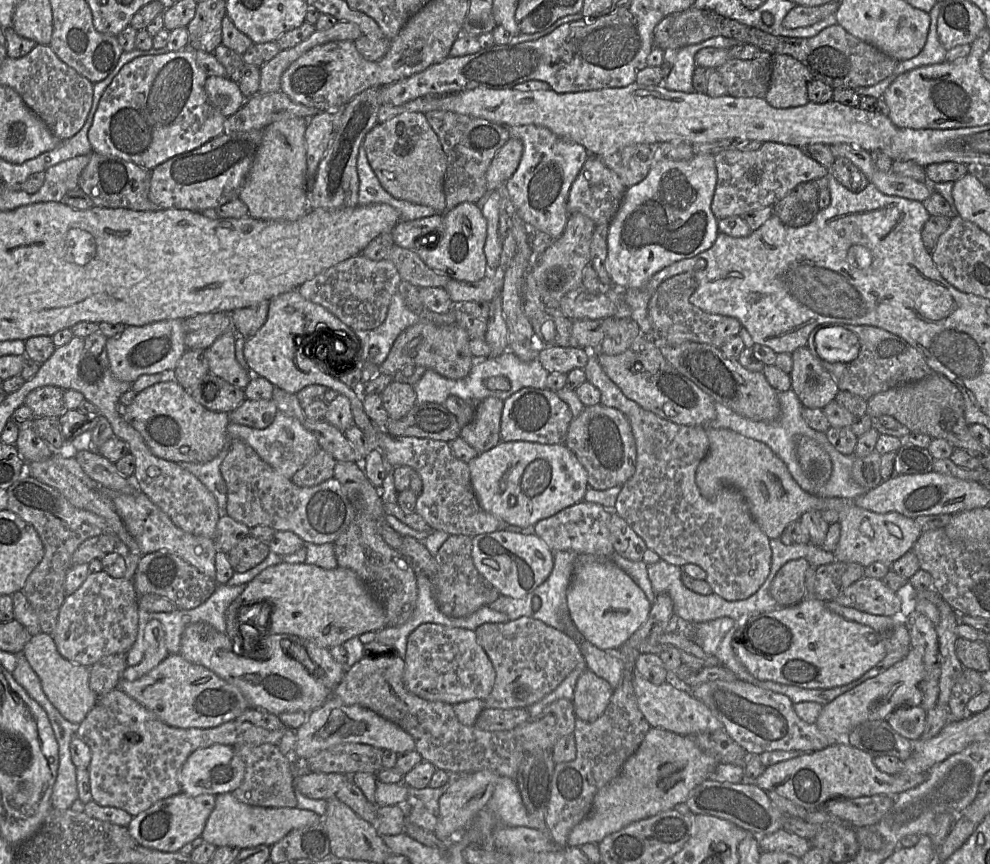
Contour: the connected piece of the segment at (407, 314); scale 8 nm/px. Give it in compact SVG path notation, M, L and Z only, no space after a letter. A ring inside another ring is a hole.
M397 291L389 304L384 322L375 329L354 330L360 340L361 362L381 365L387 358L397 337L410 326L420 321L420 315L410 310ZM373 346L379 348L375 356L370 355Z

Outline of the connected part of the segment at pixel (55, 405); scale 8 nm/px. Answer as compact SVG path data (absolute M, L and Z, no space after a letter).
M43 386L32 390L24 404L36 417L60 417L65 411L64 390L56 386Z

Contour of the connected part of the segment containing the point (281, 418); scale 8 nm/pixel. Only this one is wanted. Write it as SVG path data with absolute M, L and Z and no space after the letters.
M279 410L272 424L265 429L230 422L227 426L227 434L230 440L238 439L249 445L263 461L290 480L320 448L312 432L307 430L296 418Z

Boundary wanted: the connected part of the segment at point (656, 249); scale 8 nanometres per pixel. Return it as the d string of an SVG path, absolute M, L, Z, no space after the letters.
M701 154L680 161L659 158L641 182L627 188L607 239L613 287L641 288L664 267L713 246L719 233L711 210L716 183L715 155Z

